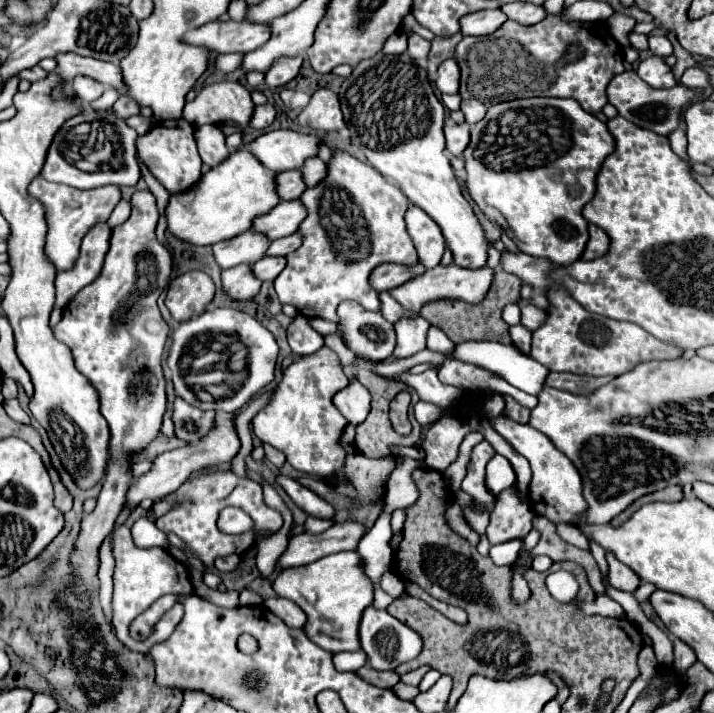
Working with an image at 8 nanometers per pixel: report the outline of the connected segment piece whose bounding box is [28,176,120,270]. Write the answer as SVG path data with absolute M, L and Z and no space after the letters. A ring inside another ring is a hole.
M36 178L30 184L30 194L38 200L42 200L46 208L46 218L48 218L48 240L46 240L46 254L54 262L56 270L70 270L78 258L80 242L86 236L86 232L98 224L106 222L120 202L120 190L116 186L104 186L98 190L74 190L72 186L62 186L48 182L44 178Z

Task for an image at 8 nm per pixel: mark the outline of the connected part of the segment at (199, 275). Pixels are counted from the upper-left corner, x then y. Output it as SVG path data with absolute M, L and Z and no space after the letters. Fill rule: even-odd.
M186 272L186 274L180 274L178 278L172 280L164 304L166 304L166 308L170 310L170 314L174 316L176 322L184 322L184 320L196 318L202 312L206 312L206 306L214 298L214 290L216 290L214 282L212 282L212 278L208 274L204 274L204 272Z

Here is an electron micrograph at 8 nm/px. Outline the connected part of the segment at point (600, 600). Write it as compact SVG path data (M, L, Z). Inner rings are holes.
M598 594L593 602L580 602L578 606L584 614L589 616L596 614L600 614L600 616L624 616L622 606L618 606L618 602L614 602L606 594Z

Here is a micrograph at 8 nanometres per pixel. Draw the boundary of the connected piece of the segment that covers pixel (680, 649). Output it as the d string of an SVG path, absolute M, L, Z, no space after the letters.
M675 639L674 642L674 662L673 665L677 672L684 673L696 660L694 650L690 650L690 646L682 644L680 640Z

